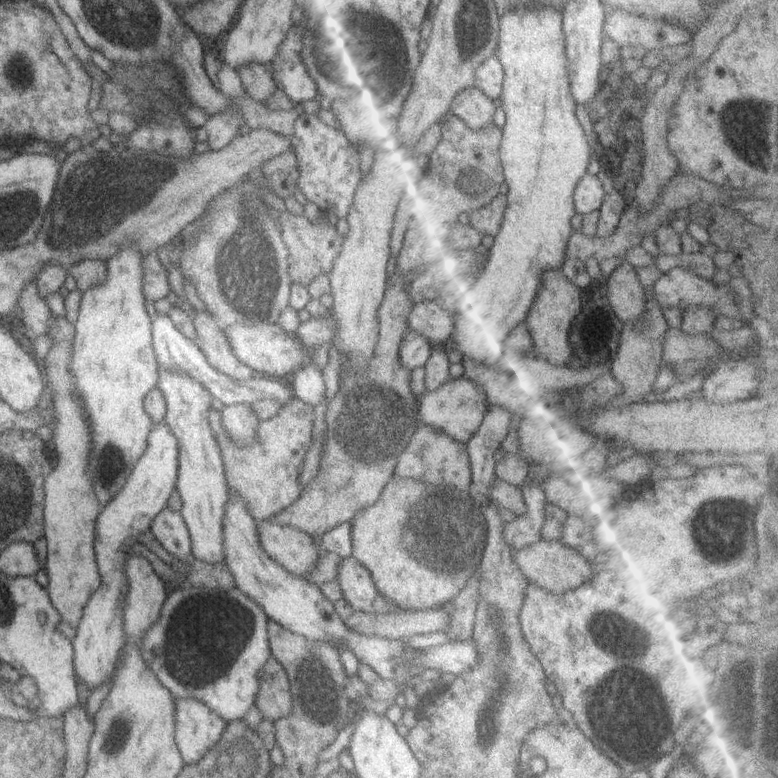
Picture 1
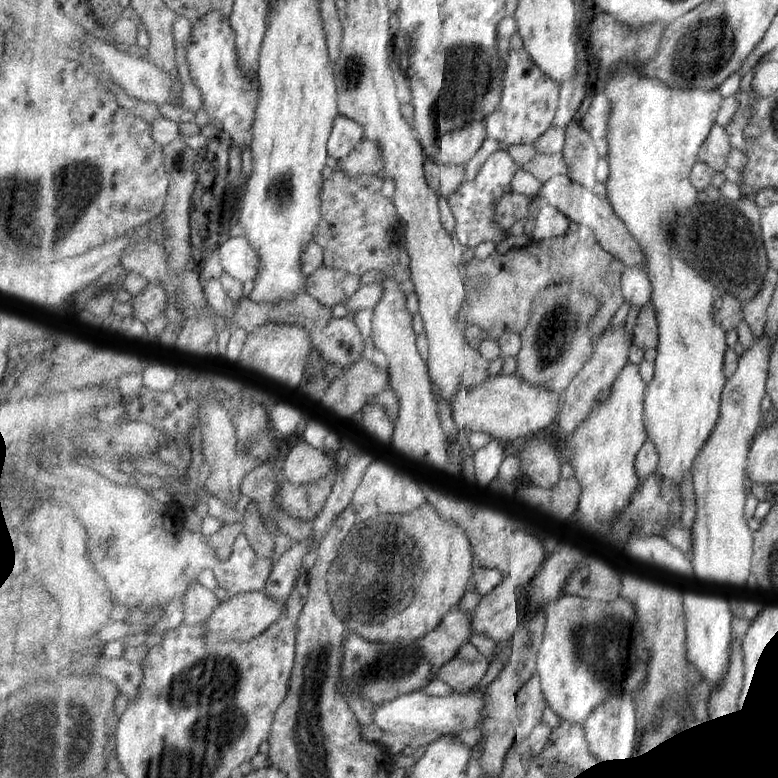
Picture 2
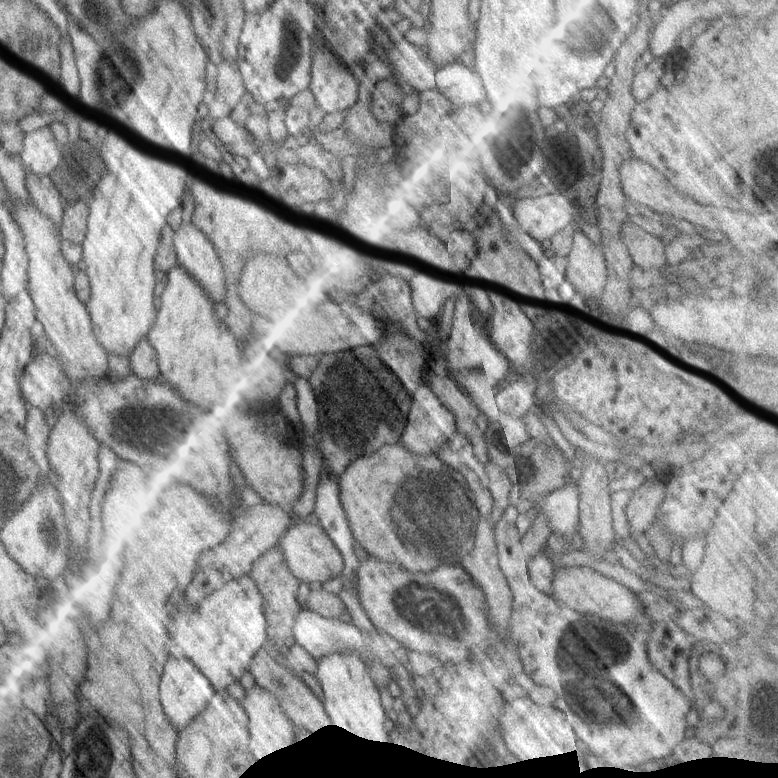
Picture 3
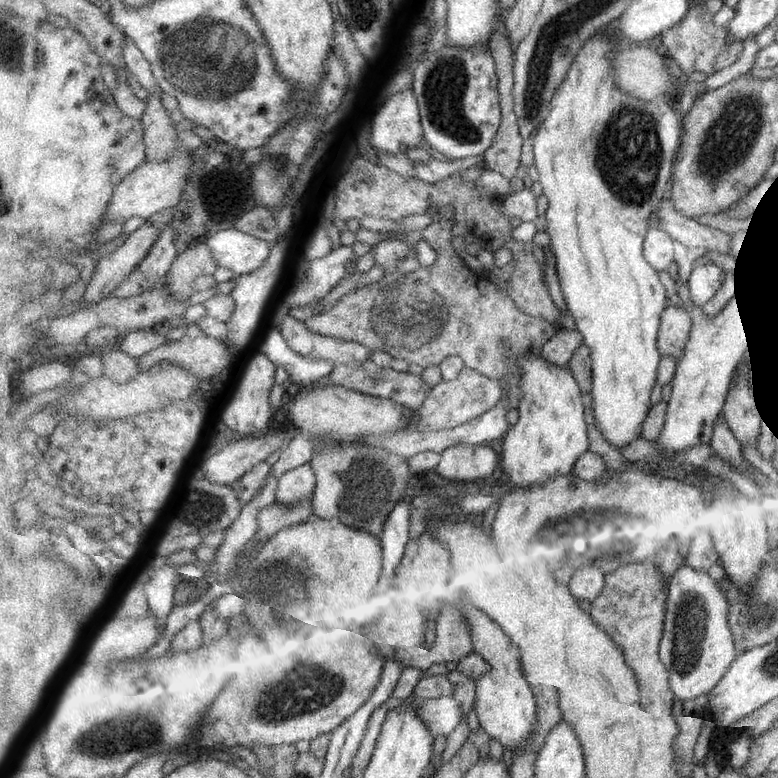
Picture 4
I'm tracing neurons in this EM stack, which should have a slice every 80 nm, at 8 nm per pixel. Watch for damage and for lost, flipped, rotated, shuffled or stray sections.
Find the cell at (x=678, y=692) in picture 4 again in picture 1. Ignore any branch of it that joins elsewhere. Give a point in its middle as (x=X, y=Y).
(x=17, y=560)

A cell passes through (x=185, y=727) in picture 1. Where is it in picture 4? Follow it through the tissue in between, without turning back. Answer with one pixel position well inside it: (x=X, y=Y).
(x=561, y=768)

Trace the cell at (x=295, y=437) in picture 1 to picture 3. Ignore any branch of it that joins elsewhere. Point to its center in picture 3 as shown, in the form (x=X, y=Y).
(x=266, y=452)

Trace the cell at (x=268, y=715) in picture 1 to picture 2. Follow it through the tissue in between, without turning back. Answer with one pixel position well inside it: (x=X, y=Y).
(x=528, y=708)

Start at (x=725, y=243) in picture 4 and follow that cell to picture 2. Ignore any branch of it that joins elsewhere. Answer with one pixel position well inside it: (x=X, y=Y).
(x=717, y=151)

